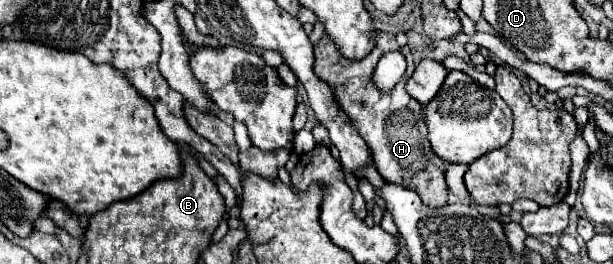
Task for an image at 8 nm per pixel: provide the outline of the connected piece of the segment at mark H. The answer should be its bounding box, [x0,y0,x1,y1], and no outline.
[313,30,447,208]

